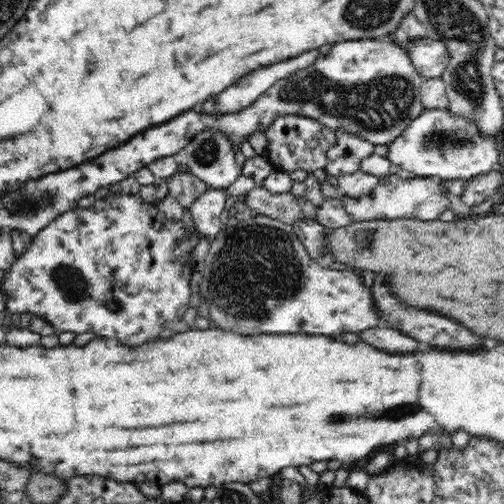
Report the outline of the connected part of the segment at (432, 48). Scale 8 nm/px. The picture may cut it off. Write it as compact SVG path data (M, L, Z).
M428 38L424 40L407 40L400 43L410 53L413 68L424 78L441 78L450 62L448 45L442 41Z

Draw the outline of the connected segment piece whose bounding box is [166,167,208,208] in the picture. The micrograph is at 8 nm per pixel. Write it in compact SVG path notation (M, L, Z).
M178 167L169 177L166 177L168 192L180 201L184 208L189 206L204 194L208 186L190 171L182 171Z

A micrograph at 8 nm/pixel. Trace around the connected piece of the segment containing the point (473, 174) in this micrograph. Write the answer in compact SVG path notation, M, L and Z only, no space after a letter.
M424 109L406 127L394 142L388 144L388 160L394 170L401 170L415 177L440 178L443 182L466 182L494 171L502 158L502 148L496 135L486 135L474 119L452 113L450 109Z

